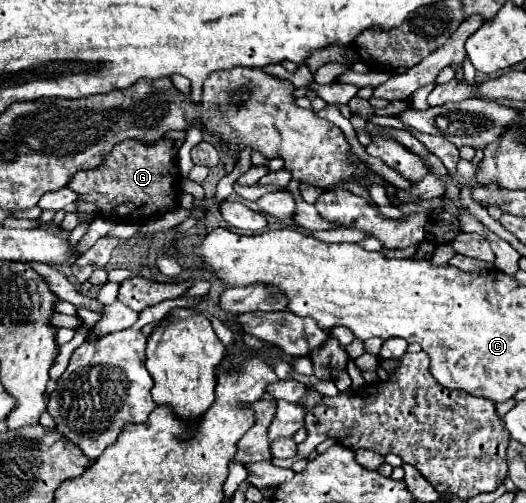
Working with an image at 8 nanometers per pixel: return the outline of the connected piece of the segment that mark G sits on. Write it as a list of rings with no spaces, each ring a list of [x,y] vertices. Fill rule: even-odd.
[[[161,137],[151,145],[133,139],[117,143],[99,167],[75,173],[67,187],[79,195],[77,213],[83,223],[93,221],[95,215],[121,223],[137,223],[169,209],[177,211],[179,181],[181,171],[175,157],[175,143],[173,139]]]

